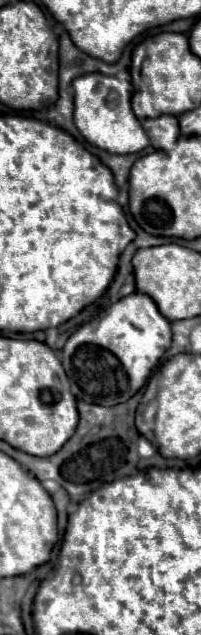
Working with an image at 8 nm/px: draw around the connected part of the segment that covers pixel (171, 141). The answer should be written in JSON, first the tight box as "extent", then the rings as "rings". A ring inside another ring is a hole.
{"extent":[142,115,178,153],"rings":[[[160,115],[156,119],[144,119],[142,127],[154,149],[170,153],[178,141],[178,119],[174,115]]]}

